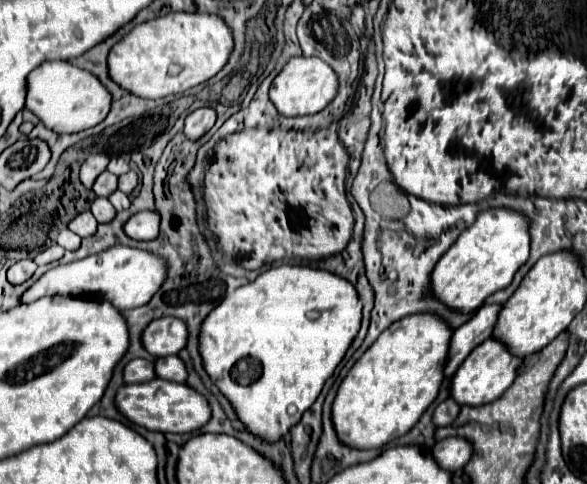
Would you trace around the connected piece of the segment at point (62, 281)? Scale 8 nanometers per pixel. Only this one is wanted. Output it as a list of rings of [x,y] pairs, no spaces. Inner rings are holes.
[[[113,246],[101,254],[87,256],[67,266],[51,268],[19,298],[19,302],[29,304],[43,296],[65,294],[79,298],[101,298],[111,302],[119,312],[123,312],[129,308],[145,306],[151,300],[151,296],[161,288],[165,278],[167,278],[167,264],[163,262],[163,258],[129,246]]]

